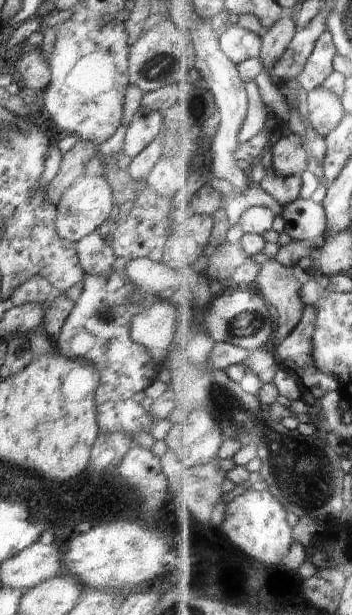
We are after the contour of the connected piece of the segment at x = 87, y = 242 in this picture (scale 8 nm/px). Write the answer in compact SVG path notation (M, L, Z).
M97 230L76 244L81 269L87 275L100 276L114 269L113 263L117 256L108 241Z

